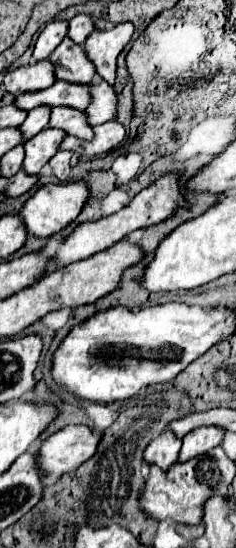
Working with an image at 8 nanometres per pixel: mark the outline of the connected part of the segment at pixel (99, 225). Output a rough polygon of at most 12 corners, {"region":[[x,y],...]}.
{"region":[[166,172],[120,212],[80,224],[52,262],[68,266],[188,208]]}

